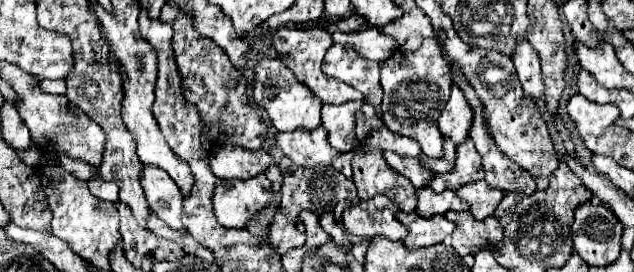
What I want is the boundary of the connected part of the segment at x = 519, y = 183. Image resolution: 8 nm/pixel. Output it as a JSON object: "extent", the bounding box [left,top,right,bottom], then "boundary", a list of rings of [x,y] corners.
{"extent":[453,76,537,196],"boundary":[[[457,76],[453,82],[465,92],[465,98],[475,112],[473,126],[469,130],[469,138],[475,142],[475,148],[483,158],[487,184],[493,188],[501,188],[505,192],[523,192],[527,196],[533,194],[537,188],[533,176],[527,170],[519,168],[519,164],[515,164],[503,152],[499,152],[493,138],[487,134],[485,122],[483,122],[483,106],[479,104],[475,90],[463,80],[463,76]]]}

